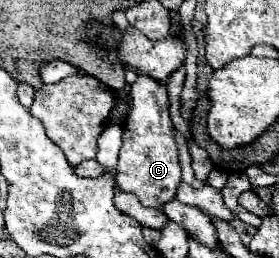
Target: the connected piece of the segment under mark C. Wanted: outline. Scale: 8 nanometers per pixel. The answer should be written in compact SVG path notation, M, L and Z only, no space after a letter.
M139 76L131 86L133 110L123 126L123 146L117 164L117 186L139 198L143 206L161 208L175 198L177 186L181 182L181 166L177 158L177 146L173 138L173 122L169 116L167 90L161 82Z

